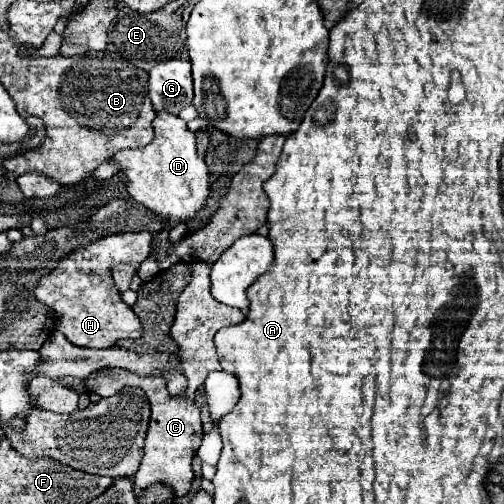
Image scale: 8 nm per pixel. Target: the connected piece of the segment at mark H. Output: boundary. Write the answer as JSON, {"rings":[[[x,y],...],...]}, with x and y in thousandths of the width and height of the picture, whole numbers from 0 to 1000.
{"rings":[[[294,458],[234,462],[202,470],[163,498],[147,498],[115,522],[115,530],[83,550],[67,585],[87,605],[103,609],[115,625],[119,657],[155,688],[222,688],[238,673],[278,673],[282,641],[238,593],[238,577],[222,558],[222,530],[238,522],[282,522],[300,496],[302,474]]]}

